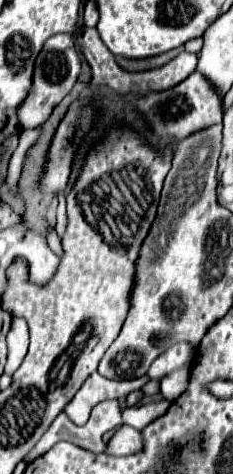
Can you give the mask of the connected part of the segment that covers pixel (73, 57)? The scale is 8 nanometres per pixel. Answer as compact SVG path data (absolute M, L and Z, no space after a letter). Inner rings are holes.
M54 35L44 43L44 49L40 51L36 59L36 69L34 69L34 81L32 81L32 93L28 95L26 103L18 109L18 119L22 129L34 129L42 125L52 109L70 93L74 87L78 75L80 75L80 57L74 47L74 37L72 35Z

